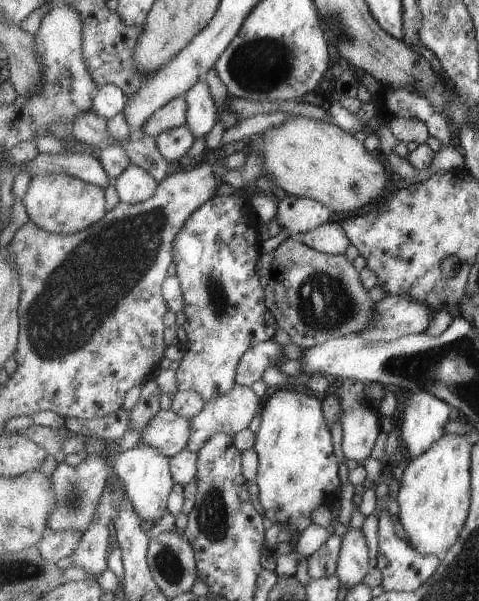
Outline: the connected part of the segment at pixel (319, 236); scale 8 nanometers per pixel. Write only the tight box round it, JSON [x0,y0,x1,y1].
[295,217,353,254]

